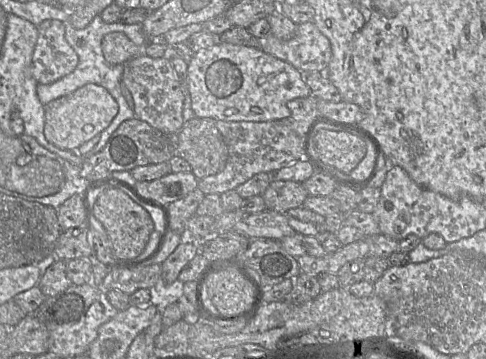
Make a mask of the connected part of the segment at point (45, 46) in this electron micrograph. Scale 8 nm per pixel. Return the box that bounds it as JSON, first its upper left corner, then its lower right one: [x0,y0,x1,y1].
[31,20,78,84]

